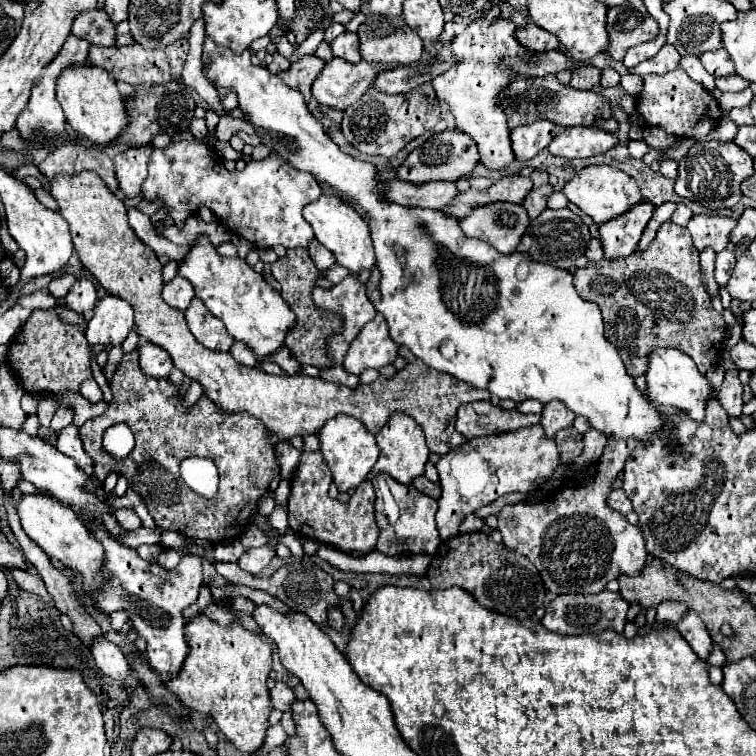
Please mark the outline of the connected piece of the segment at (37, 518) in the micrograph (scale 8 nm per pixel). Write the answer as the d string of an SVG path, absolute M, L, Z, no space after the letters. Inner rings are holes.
M27 494L21 502L17 502L17 512L21 518L21 526L25 534L37 542L51 558L59 560L65 568L77 572L81 576L81 582L85 584L85 592L97 592L101 590L101 578L103 578L103 546L89 534L89 528L77 518L77 514L71 508L61 506L59 502L39 496L39 494Z

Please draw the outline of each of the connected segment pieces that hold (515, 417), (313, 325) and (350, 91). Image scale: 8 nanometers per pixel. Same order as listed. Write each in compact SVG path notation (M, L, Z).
M471 402L463 404L457 412L457 430L465 438L477 438L487 434L505 434L525 426L539 424L537 414L521 414L517 410L503 410L491 402Z
M307 248L287 250L285 256L281 256L277 262L271 264L271 274L281 284L283 300L291 306L291 310L297 316L297 326L287 334L287 340L285 340L285 346L289 348L291 356L303 366L315 366L319 370L331 368L333 362L329 360L329 354L327 354L327 348L329 348L327 338L329 334L337 334L337 330L341 330L341 318L337 318L337 314L329 314L329 310L317 310L317 306L313 306L311 292L317 286L321 272L309 258Z
M333 58L313 82L313 98L323 106L345 110L367 92L375 80L375 74L381 70L381 66L365 60L359 64L349 64L341 58Z

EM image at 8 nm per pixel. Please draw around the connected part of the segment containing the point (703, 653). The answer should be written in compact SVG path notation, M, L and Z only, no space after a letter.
M687 610L683 620L675 628L689 642L689 646L695 650L695 654L701 660L707 660L713 642L711 642L711 636L709 636L705 624L701 622L701 618L693 610Z

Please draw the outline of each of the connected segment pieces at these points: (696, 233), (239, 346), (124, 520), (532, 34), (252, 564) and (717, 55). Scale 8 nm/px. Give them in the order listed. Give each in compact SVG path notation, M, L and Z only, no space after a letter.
M693 216L687 224L687 230L693 236L697 250L713 248L721 252L729 244L729 232L735 228L735 220L723 216Z
M235 341L229 352L238 363L247 367L254 367L257 363L253 351L248 346L245 346L243 342Z
M127 508L127 510L117 510L115 518L117 518L119 526L125 528L125 530L135 530L137 526L141 526L139 516L137 516L133 510L129 510L129 508Z
M533 24L519 28L515 32L515 36L521 42L521 46L527 46L527 50L533 50L533 52L545 52L545 50L557 50L559 48L559 42L553 34L541 30L539 26L533 26Z
M265 544L265 546L261 546L261 548L251 548L251 550L247 550L247 552L237 560L237 564L239 564L241 570L245 570L245 572L257 576L257 574L271 562L273 556L275 556L273 548L271 548L269 544Z
M723 48L713 50L713 52L703 52L703 54L699 56L699 60L701 60L701 64L705 66L705 70L707 70L709 74L713 74L715 78L735 74L735 66L733 66L729 54L727 54Z

